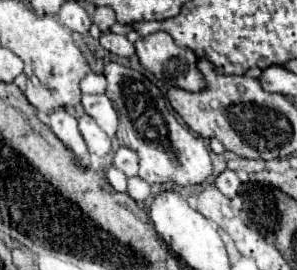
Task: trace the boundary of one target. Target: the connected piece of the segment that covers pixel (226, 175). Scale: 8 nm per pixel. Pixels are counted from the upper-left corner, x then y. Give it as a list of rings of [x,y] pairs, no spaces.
[[[223,170],[221,174],[215,176],[215,186],[229,198],[237,196],[237,190],[241,186],[241,180],[237,178],[237,174],[233,170]]]

